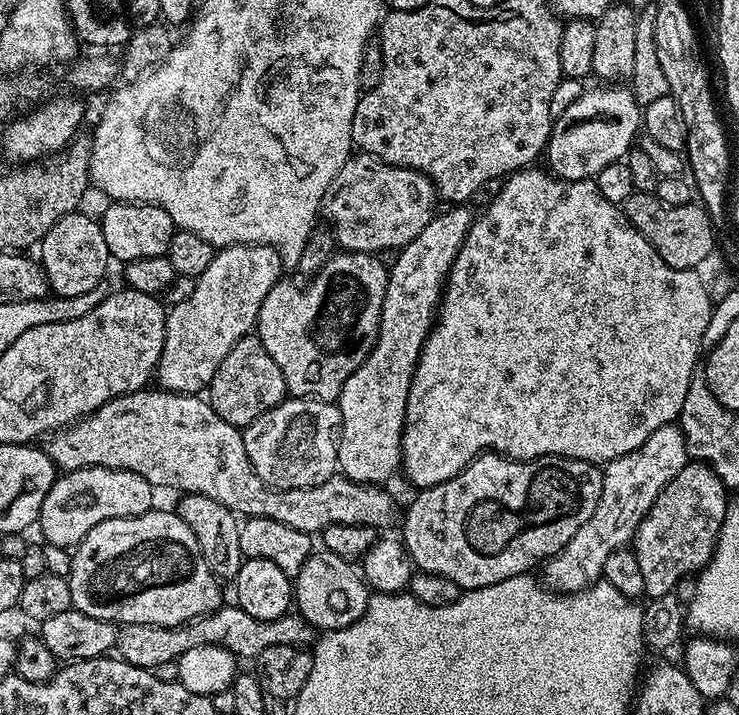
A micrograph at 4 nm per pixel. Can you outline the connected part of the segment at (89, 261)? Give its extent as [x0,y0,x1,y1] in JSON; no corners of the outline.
[38,210,110,298]

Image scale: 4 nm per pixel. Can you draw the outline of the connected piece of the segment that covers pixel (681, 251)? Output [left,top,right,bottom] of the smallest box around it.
[622,192,717,270]

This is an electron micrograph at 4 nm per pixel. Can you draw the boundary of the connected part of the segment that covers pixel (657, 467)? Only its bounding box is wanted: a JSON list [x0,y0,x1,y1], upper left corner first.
[542,422,690,593]

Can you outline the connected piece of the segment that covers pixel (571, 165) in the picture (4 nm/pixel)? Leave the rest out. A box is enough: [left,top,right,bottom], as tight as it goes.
[546,86,642,182]

